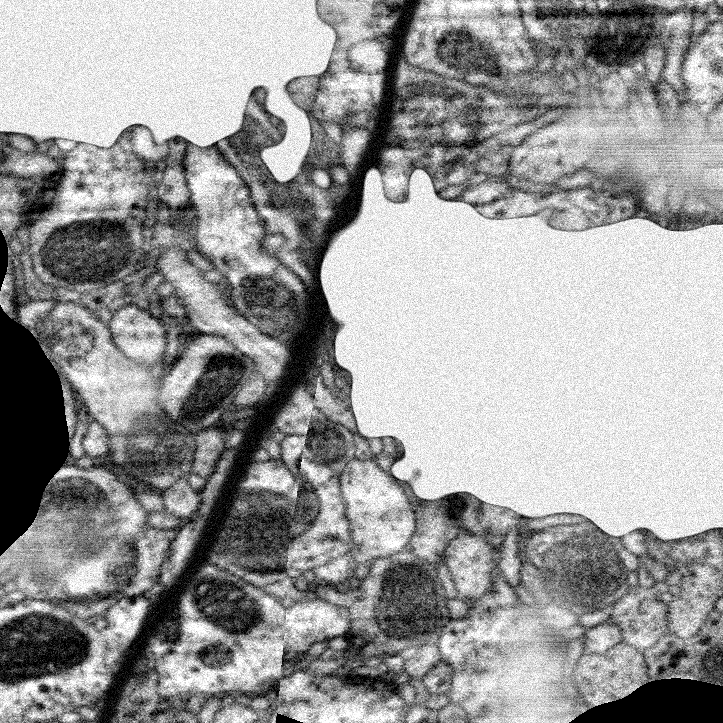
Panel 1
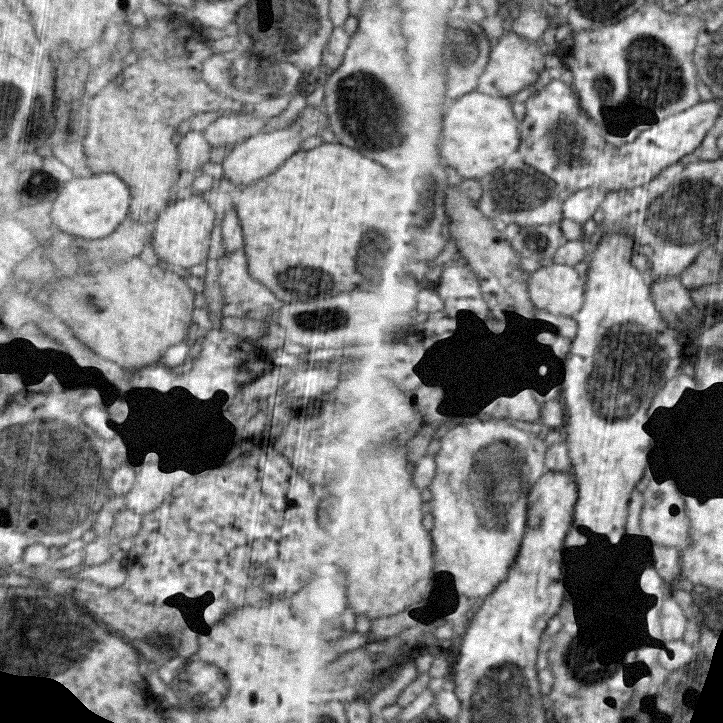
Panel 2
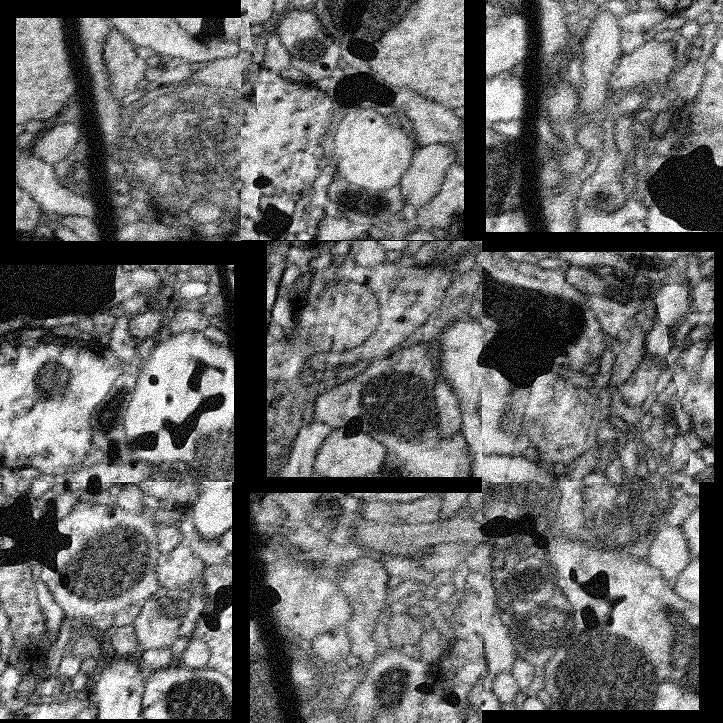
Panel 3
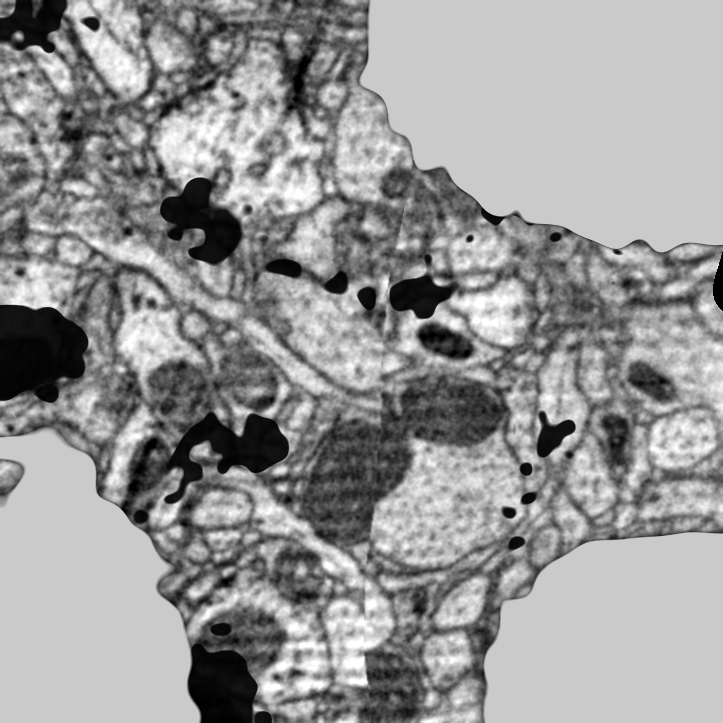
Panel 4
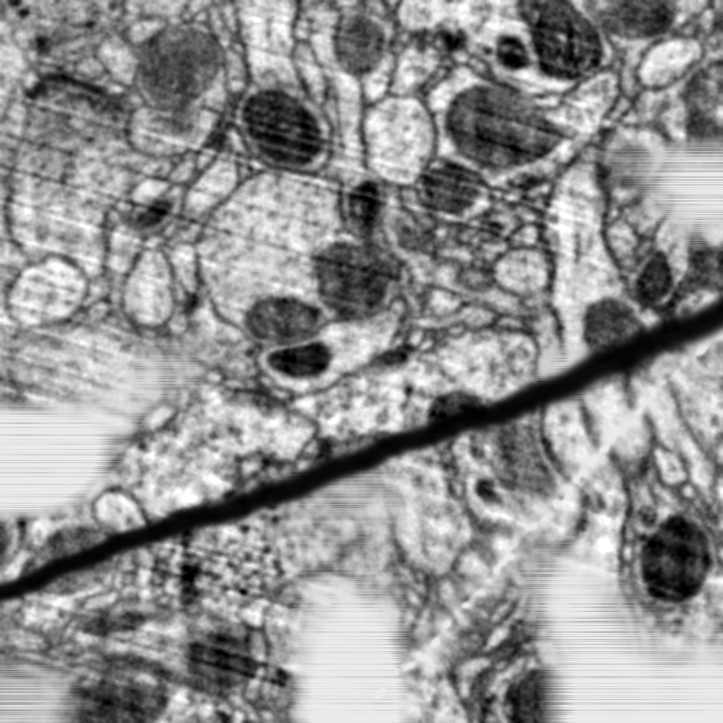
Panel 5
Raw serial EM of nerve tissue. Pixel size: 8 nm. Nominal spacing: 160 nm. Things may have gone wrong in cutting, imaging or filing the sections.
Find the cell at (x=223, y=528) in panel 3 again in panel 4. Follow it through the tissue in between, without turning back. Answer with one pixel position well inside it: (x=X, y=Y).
(x=173, y=375)

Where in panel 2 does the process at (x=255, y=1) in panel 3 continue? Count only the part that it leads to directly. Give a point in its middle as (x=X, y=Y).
(x=556, y=288)

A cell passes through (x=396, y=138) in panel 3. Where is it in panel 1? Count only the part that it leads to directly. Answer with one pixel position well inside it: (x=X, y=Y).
(x=382, y=520)

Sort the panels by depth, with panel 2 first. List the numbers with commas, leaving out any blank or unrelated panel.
2, 5, 1, 4, 3

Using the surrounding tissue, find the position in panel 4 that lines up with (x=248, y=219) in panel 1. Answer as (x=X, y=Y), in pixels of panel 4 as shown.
(x=159, y=316)

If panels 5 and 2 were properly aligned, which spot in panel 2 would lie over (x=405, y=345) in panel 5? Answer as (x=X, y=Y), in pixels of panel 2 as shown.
(x=418, y=319)

